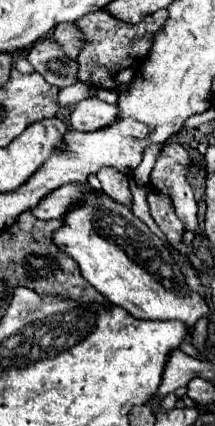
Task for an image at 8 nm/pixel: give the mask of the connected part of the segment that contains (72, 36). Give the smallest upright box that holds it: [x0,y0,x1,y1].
[52,24,86,60]

